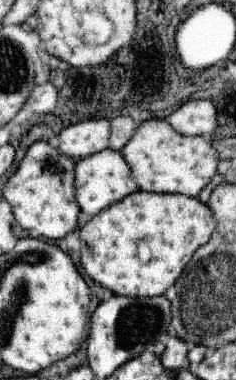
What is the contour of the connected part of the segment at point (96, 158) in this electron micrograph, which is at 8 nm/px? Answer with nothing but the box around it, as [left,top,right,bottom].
[75,149,137,215]

